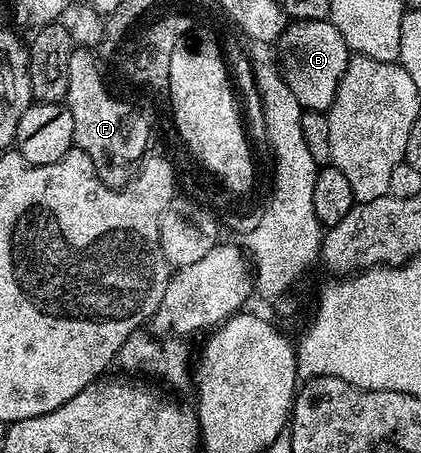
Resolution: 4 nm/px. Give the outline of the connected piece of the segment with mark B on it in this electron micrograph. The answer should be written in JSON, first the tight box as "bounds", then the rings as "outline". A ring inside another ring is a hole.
{"bounds":[276,18,351,112],"outline":[[[329,18],[287,23],[286,29],[276,41],[276,59],[282,79],[292,94],[296,94],[296,102],[300,102],[302,109],[307,112],[329,112],[351,55],[340,30],[336,30]]]}

